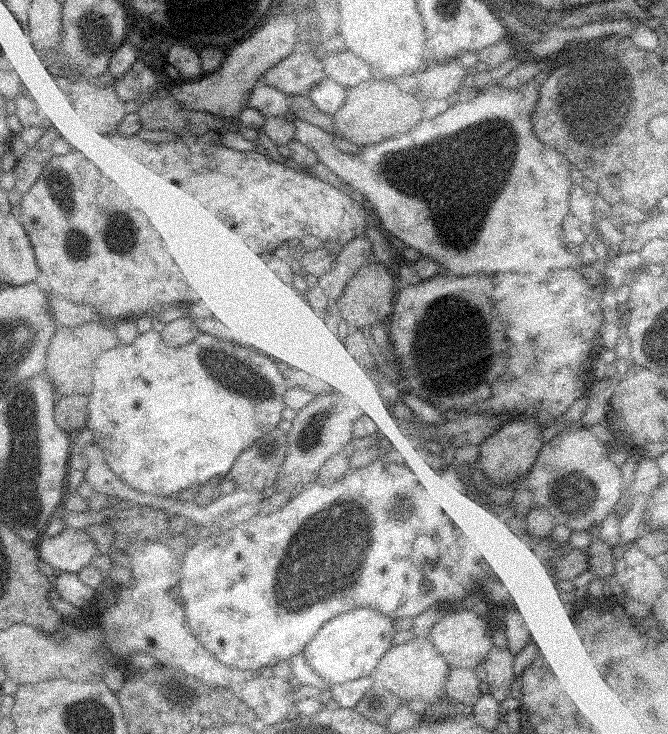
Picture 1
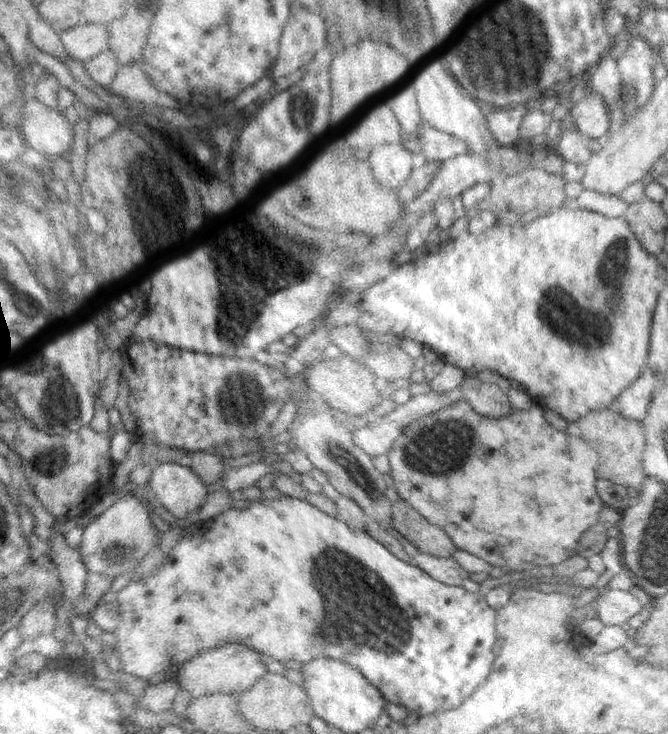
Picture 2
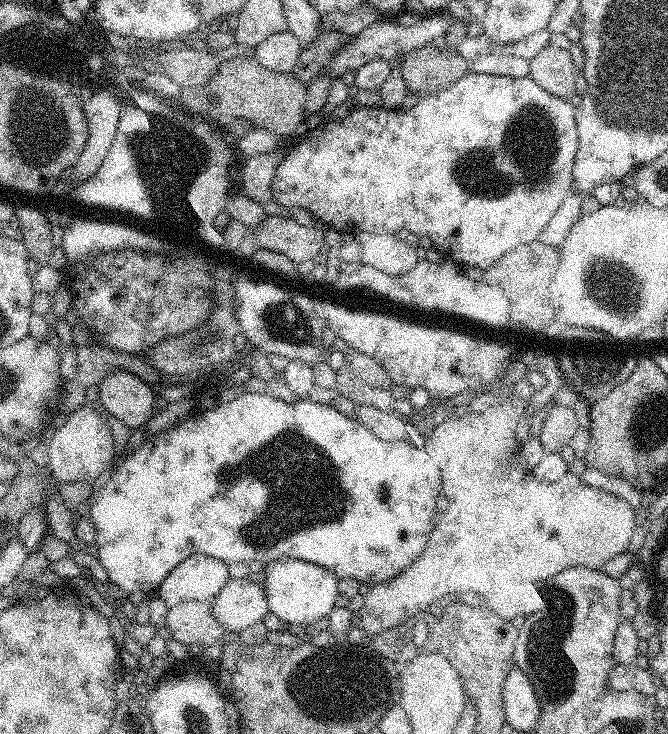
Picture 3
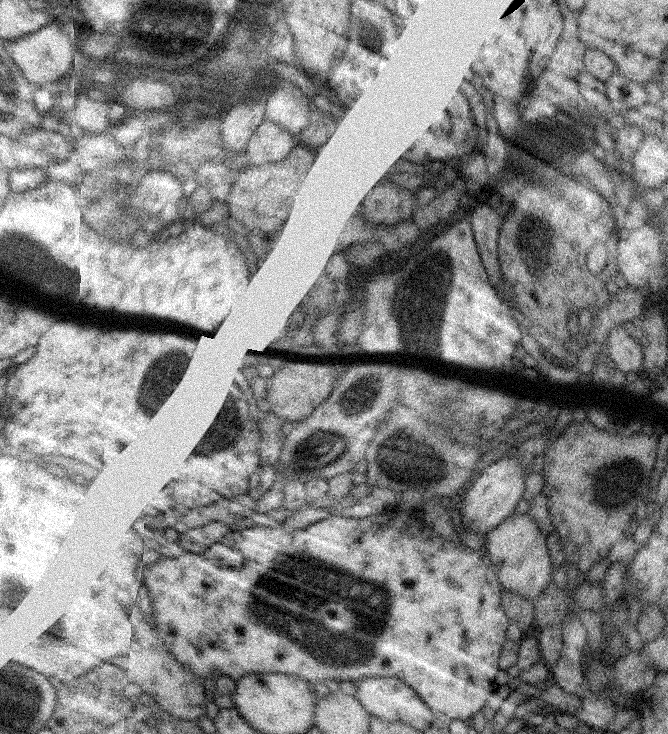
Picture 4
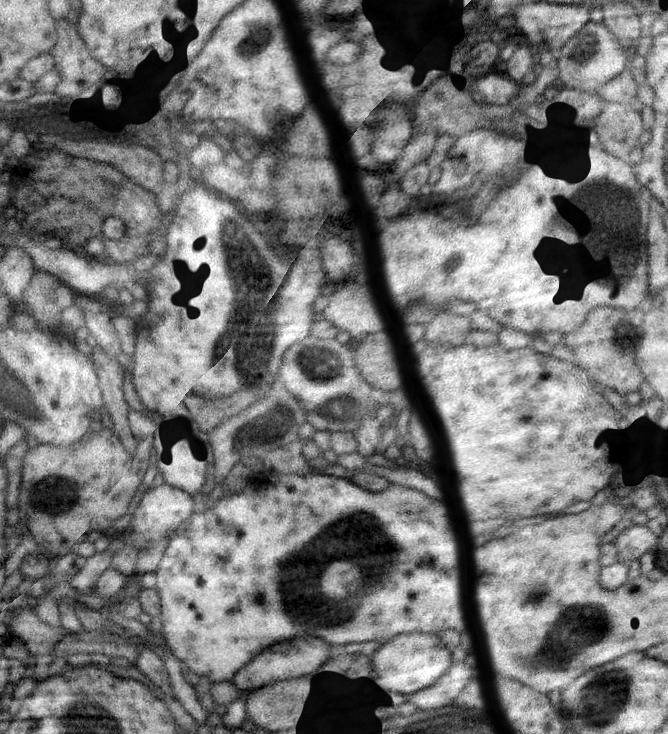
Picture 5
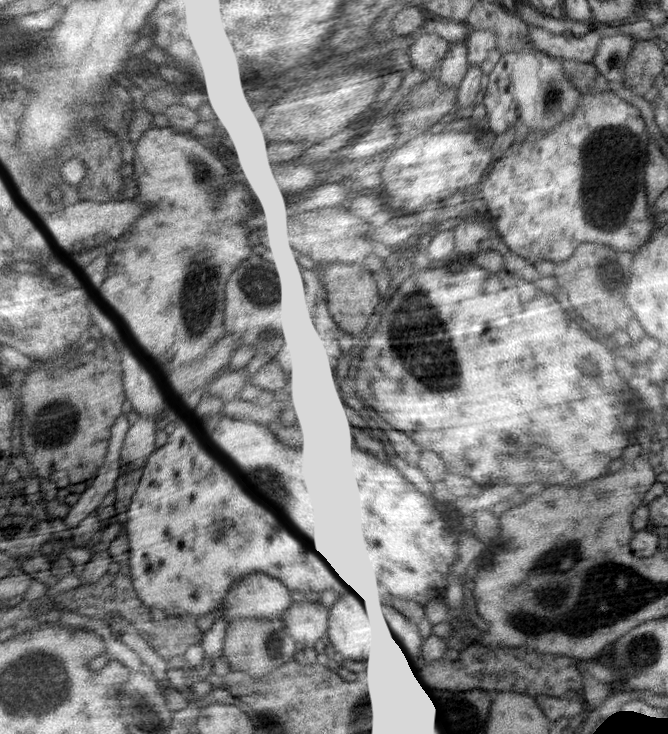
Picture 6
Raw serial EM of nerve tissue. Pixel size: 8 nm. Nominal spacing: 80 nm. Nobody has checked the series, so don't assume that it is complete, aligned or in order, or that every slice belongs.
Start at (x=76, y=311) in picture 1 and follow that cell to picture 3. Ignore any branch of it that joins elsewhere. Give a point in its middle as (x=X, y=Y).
(x=569, y=213)

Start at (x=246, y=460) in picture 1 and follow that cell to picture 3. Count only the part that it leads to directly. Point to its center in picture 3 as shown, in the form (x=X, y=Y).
(x=359, y=387)

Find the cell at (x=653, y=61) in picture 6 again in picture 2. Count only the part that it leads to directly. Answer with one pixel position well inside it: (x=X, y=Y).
(x=645, y=218)

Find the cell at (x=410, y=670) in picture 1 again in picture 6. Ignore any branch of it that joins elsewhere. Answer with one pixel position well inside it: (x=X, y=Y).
(x=308, y=624)

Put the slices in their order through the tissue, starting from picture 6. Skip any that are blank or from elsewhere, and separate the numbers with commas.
6, 5, 4, 3, 2, 1

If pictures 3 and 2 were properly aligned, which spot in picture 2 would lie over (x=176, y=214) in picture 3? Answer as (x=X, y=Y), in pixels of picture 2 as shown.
(x=244, y=294)

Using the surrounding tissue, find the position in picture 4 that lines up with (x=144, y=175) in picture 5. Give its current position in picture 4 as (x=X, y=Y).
(x=504, y=216)

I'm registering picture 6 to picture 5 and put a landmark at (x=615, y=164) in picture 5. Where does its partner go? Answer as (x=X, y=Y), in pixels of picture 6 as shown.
(x=629, y=106)

